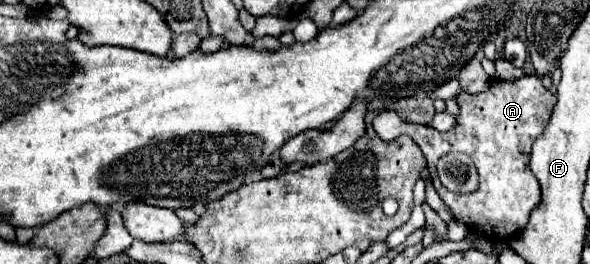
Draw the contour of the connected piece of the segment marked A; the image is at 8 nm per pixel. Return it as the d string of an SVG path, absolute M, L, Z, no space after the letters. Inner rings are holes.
M524 75L516 81L492 81L490 87L478 95L460 93L456 97L460 113L450 131L438 133L428 125L408 125L396 115L396 111L382 111L374 117L374 129L382 139L395 139L399 135L412 135L420 145L432 175L432 183L442 197L442 201L454 213L454 219L462 221L470 231L482 229L486 237L496 241L508 241L520 233L536 203L540 203L540 185L534 179L528 159L532 143L548 125L552 109L556 105L556 95L546 89L538 75ZM450 151L468 153L480 175L480 189L470 195L458 195L444 189L436 175L436 163L442 155Z

